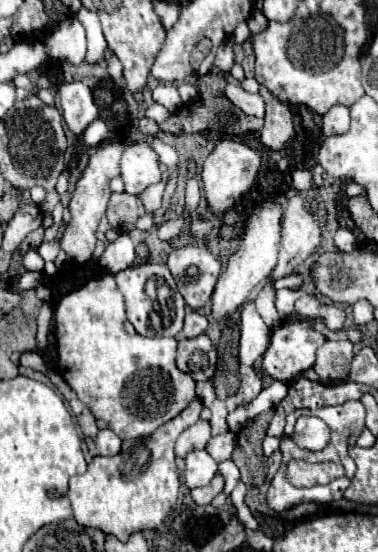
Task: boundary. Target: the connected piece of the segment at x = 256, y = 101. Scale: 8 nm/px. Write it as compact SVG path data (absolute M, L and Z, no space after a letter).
M228 83L226 87L226 97L240 107L246 115L254 117L264 117L264 99L260 93L248 93L244 91L238 83Z

